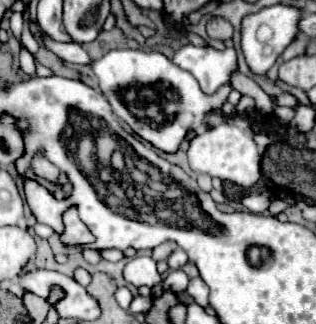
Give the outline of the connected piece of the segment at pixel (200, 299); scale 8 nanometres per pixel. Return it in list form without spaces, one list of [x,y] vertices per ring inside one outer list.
[[[191,278],[191,280],[189,280],[187,294],[189,294],[197,304],[201,304],[203,308],[209,304],[209,302],[207,302],[207,298],[209,298],[209,288],[207,288],[207,284],[205,284],[201,278]]]

